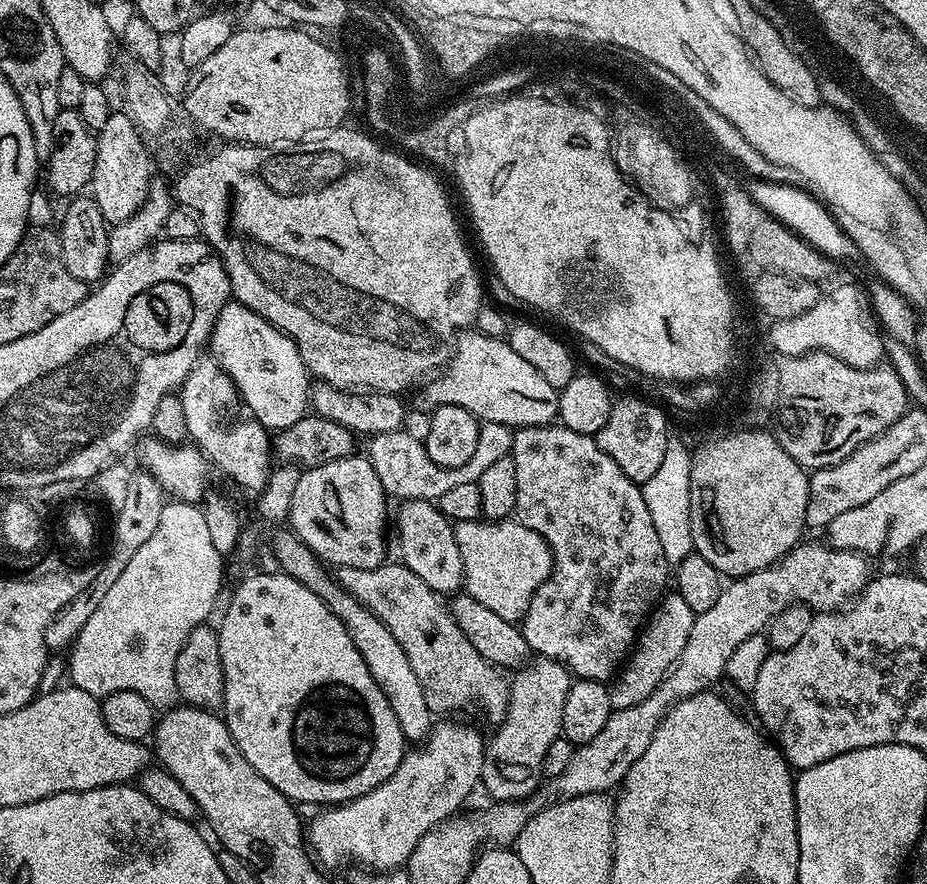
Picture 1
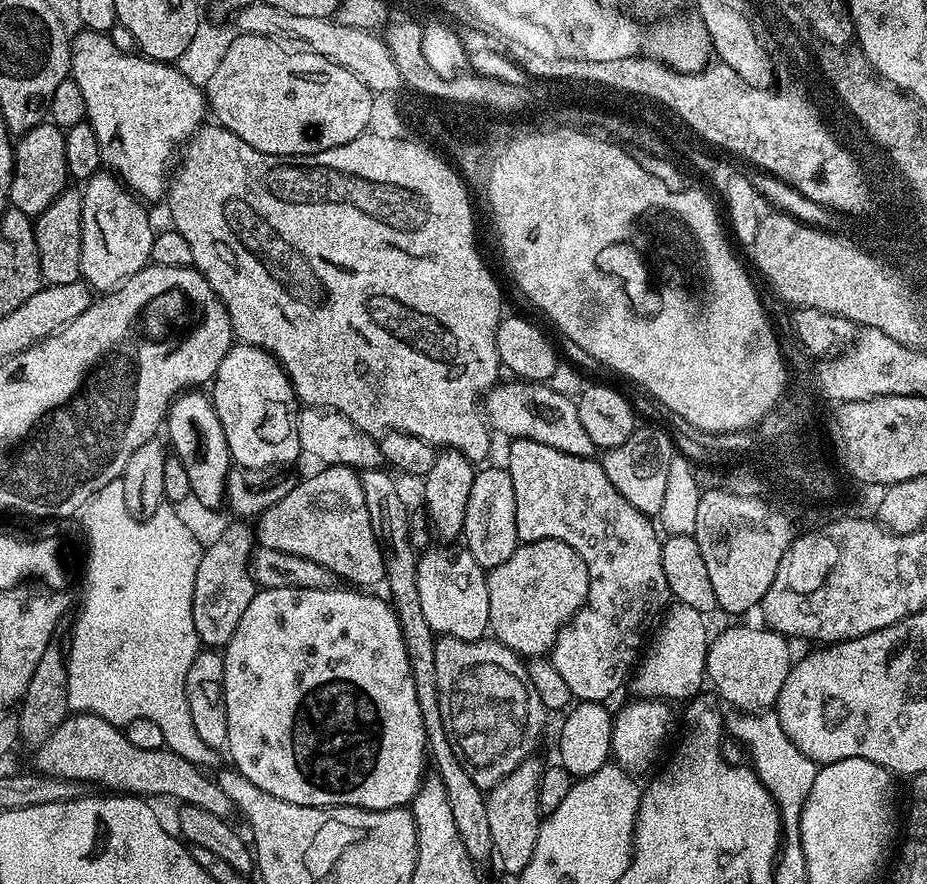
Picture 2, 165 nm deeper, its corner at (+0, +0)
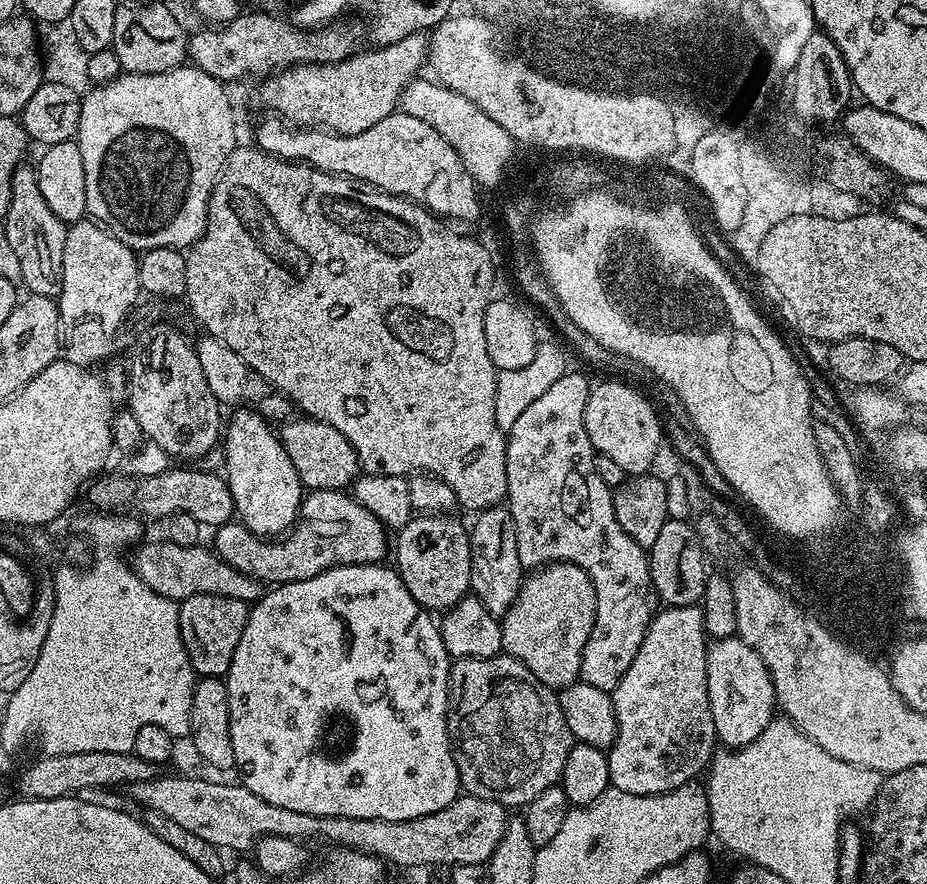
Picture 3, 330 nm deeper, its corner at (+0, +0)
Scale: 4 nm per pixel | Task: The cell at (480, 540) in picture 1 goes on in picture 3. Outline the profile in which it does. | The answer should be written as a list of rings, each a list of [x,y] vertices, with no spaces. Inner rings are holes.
[[[567,562],[545,564],[543,568],[537,568],[523,577],[518,590],[518,598],[510,610],[501,617],[501,651],[522,662],[547,689],[559,690],[568,687],[579,679],[581,656],[589,640],[590,632],[593,630],[596,608],[597,598],[594,594],[594,586],[586,570],[582,570],[577,564]]]

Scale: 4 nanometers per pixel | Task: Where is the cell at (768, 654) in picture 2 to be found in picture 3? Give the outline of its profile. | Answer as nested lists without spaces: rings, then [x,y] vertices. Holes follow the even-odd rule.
[[[738,635],[712,640],[707,645],[706,682],[716,738],[725,749],[741,748],[754,742],[774,718],[778,707],[771,675],[759,654]]]

